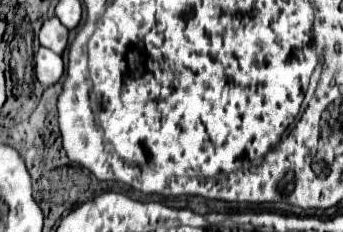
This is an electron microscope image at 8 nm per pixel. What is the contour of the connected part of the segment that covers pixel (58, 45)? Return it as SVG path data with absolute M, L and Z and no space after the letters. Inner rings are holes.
M49 18L43 22L43 28L39 32L39 42L41 46L57 54L63 54L69 44L69 30L59 22L59 18Z

